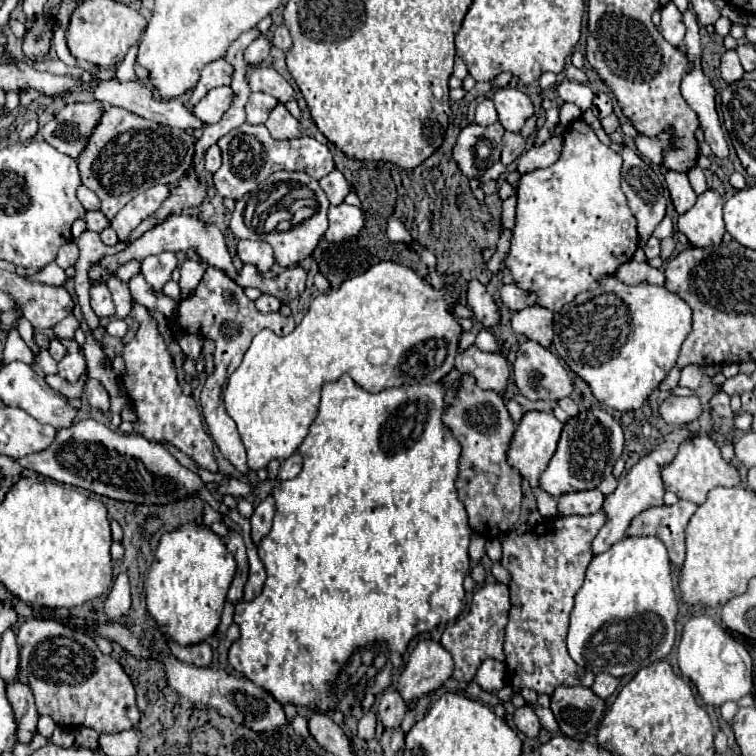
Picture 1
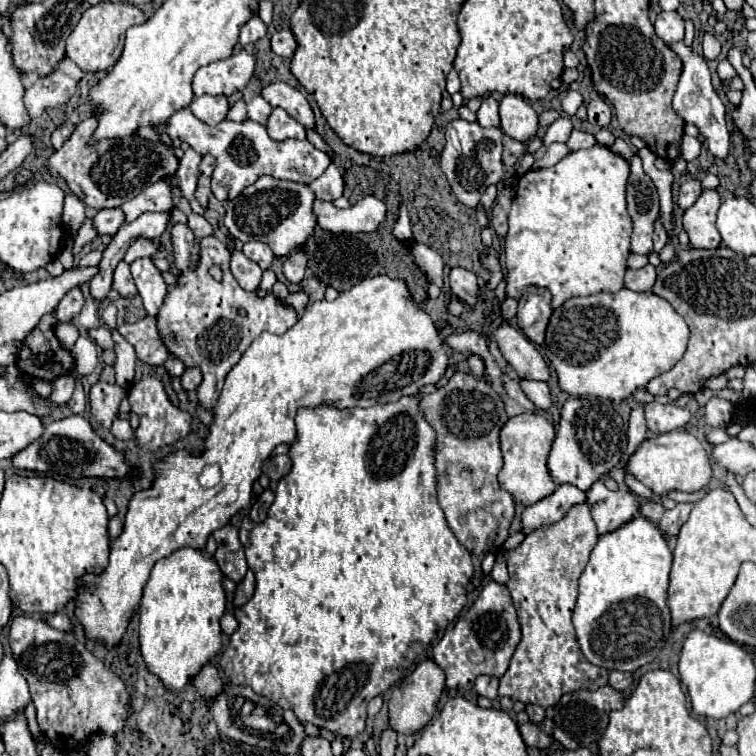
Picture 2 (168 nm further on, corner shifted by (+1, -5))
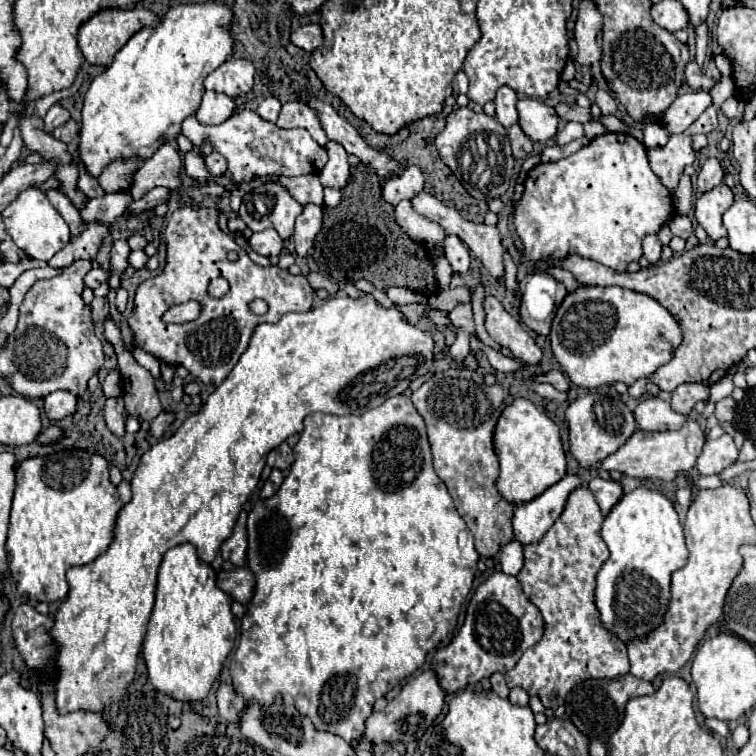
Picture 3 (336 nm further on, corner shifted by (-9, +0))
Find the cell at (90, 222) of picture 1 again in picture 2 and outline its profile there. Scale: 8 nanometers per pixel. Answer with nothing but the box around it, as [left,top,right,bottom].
[93,208,125,236]

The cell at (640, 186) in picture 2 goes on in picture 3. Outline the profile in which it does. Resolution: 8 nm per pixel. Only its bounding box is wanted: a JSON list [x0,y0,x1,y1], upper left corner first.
[643,235,661,263]

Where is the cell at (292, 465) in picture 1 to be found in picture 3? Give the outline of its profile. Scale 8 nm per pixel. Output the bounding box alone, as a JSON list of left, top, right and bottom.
[267,443,295,471]

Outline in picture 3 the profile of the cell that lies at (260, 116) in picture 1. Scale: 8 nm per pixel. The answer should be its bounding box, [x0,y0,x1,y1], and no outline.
[257,97,281,121]

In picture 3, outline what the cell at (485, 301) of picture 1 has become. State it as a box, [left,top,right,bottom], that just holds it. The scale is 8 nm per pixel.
[445,237,471,273]

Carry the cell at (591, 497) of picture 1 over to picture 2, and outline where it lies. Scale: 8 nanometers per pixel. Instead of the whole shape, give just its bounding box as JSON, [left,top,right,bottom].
[521,484,585,534]

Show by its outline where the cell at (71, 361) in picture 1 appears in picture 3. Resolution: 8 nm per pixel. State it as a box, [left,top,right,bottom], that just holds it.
[45,391,77,421]

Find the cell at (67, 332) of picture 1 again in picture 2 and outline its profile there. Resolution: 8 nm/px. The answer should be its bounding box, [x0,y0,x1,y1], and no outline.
[89,328,115,350]

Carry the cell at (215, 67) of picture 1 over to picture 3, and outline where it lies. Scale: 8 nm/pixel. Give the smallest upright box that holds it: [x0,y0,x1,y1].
[205,57,255,97]

